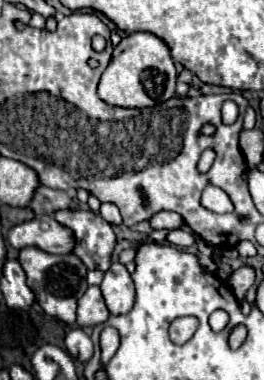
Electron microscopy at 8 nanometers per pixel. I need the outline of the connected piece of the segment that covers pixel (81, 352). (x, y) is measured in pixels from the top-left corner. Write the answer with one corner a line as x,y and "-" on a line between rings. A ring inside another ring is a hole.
74,328
65,335
65,348
68,354
80,362
88,362
92,358
94,346
90,336
82,328

